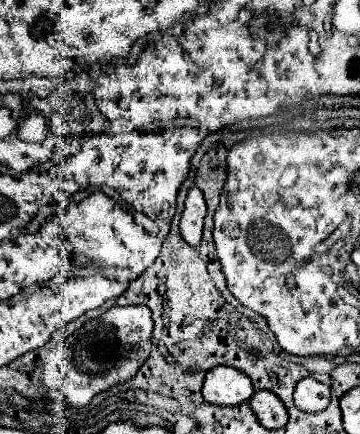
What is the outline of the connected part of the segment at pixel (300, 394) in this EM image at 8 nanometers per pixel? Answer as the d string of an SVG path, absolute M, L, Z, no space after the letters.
M303 378L293 392L295 406L303 412L319 412L329 404L329 388L315 378Z

